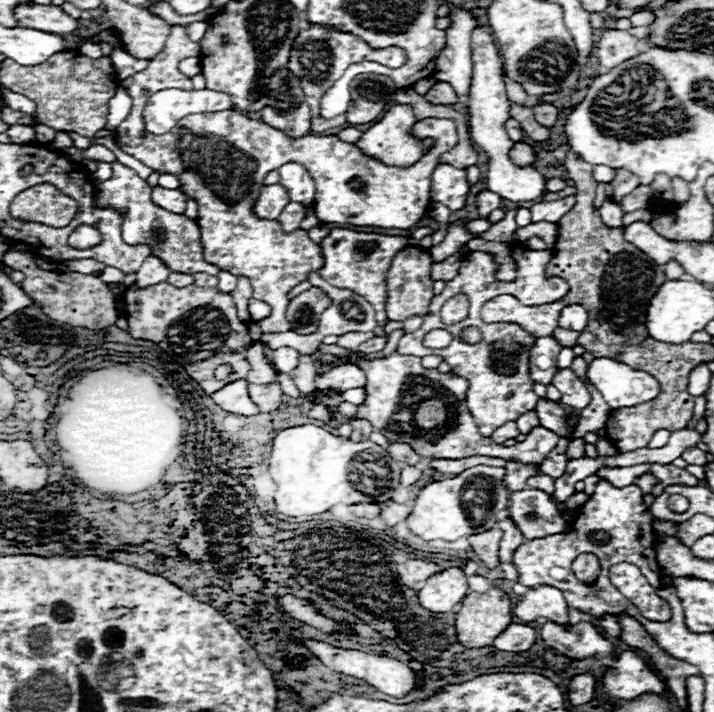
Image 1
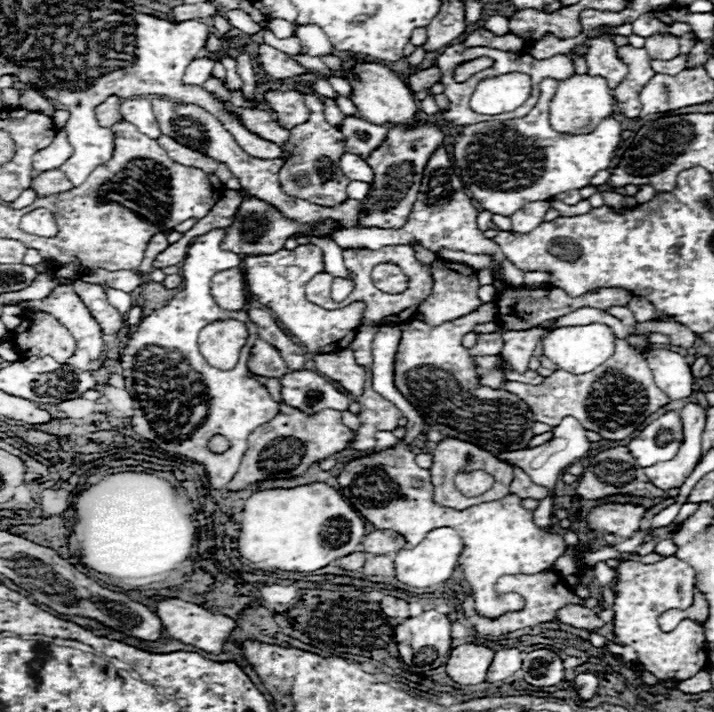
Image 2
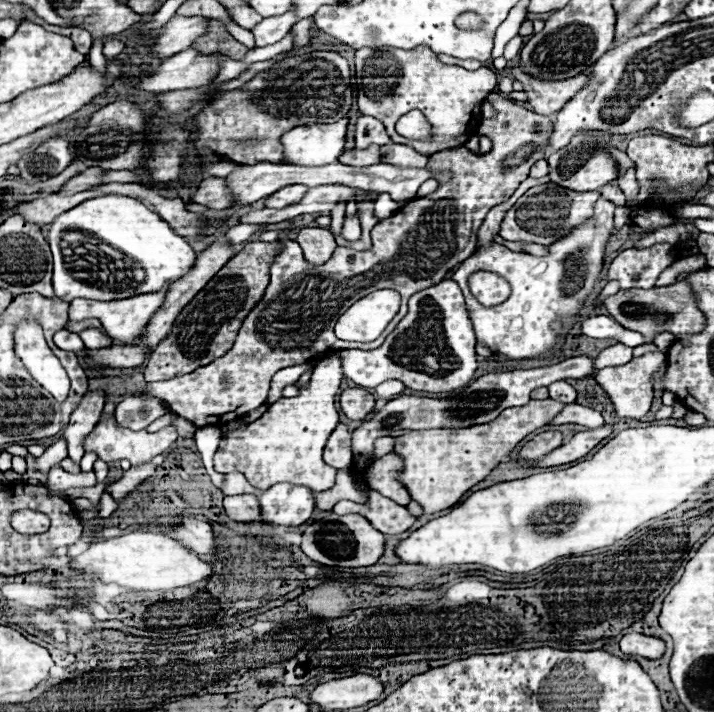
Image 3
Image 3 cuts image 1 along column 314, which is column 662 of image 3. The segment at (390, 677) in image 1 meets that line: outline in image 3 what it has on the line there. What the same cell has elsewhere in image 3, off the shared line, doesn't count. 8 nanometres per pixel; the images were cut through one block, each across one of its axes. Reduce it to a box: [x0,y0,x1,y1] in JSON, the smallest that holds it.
[620,634,666,660]

